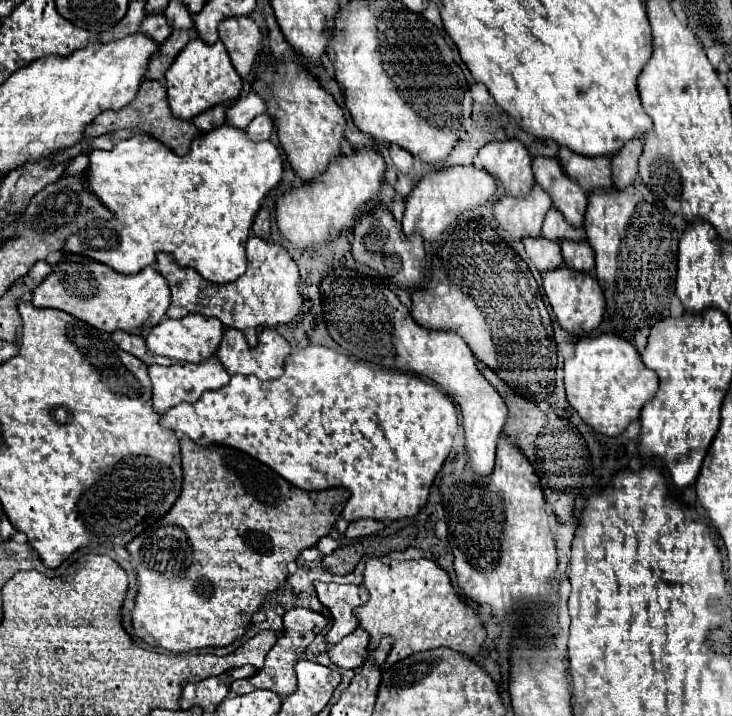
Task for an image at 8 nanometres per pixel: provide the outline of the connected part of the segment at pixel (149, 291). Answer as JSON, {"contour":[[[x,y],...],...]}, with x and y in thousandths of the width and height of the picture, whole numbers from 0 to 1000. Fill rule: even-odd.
{"contour":[[[85,353],[82,367],[77,367],[71,381],[60,387],[60,392],[55,392],[55,398],[46,404],[44,423],[49,429],[74,429],[90,434],[145,465],[167,459],[172,465],[197,468],[227,440],[232,426],[232,404],[210,373],[199,373],[186,384],[169,384],[156,381],[137,365]]]}

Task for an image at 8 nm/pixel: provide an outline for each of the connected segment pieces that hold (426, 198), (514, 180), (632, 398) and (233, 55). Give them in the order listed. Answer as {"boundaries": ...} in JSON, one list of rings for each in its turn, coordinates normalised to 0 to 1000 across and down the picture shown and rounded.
{"boundaries":[[[[612,233],[601,242],[587,242],[571,253],[571,258],[555,275],[555,295],[549,306],[552,325],[560,331],[571,325],[579,337],[601,337],[615,317],[626,309],[648,306],[648,292],[672,281],[678,270],[678,256],[664,239],[650,233]]],[[[689,194],[664,200],[653,211],[653,222],[661,236],[689,258],[694,272],[719,275],[727,267],[727,222],[710,197]]],[[[822,465],[814,471],[795,471],[787,479],[784,499],[770,507],[773,557],[787,577],[817,605],[842,610],[852,599],[874,585],[877,568],[893,557],[899,546],[899,527],[888,518],[872,490],[852,473]]],[[[317,24],[298,35],[301,57],[306,57],[317,91],[331,110],[339,110],[350,94],[358,68],[358,43],[344,24]]]]}

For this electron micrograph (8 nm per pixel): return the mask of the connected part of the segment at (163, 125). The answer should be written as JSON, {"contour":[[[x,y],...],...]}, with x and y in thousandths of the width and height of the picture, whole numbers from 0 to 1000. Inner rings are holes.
{"contour":[[[194,113],[186,138],[178,147],[172,147],[169,152],[161,152],[161,155],[148,152],[148,155],[137,158],[117,177],[117,186],[115,189],[131,191],[131,189],[142,189],[142,186],[161,183],[161,180],[180,180],[183,186],[194,186],[194,183],[197,186],[205,186],[208,191],[216,191],[221,200],[227,200],[230,205],[235,205],[243,216],[257,214],[260,197],[265,191],[273,191],[276,189],[276,183],[262,169],[249,169],[249,166],[243,166],[243,163],[235,161],[232,147],[230,147],[230,138],[227,138],[227,124],[221,122],[219,113]]]}

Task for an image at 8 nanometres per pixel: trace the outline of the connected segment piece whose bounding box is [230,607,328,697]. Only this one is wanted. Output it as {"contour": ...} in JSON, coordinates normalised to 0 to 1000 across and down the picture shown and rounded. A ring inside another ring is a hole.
{"contour":[[[402,848],[396,853],[388,856],[385,862],[388,867],[388,878],[385,884],[380,887],[377,892],[377,901],[366,909],[366,918],[361,923],[361,932],[352,934],[344,946],[339,948],[322,948],[317,951],[314,957],[314,968],[320,971],[333,971],[333,968],[342,968],[347,962],[366,962],[366,965],[374,965],[380,968],[383,973],[391,973],[393,968],[399,968],[404,962],[404,940],[402,940],[402,926],[407,923],[407,918],[415,912],[415,906],[421,904],[421,898],[432,890],[432,884],[437,884],[443,876],[445,876],[445,865],[432,856],[432,853],[423,853],[423,851],[415,851],[415,848]]]}

